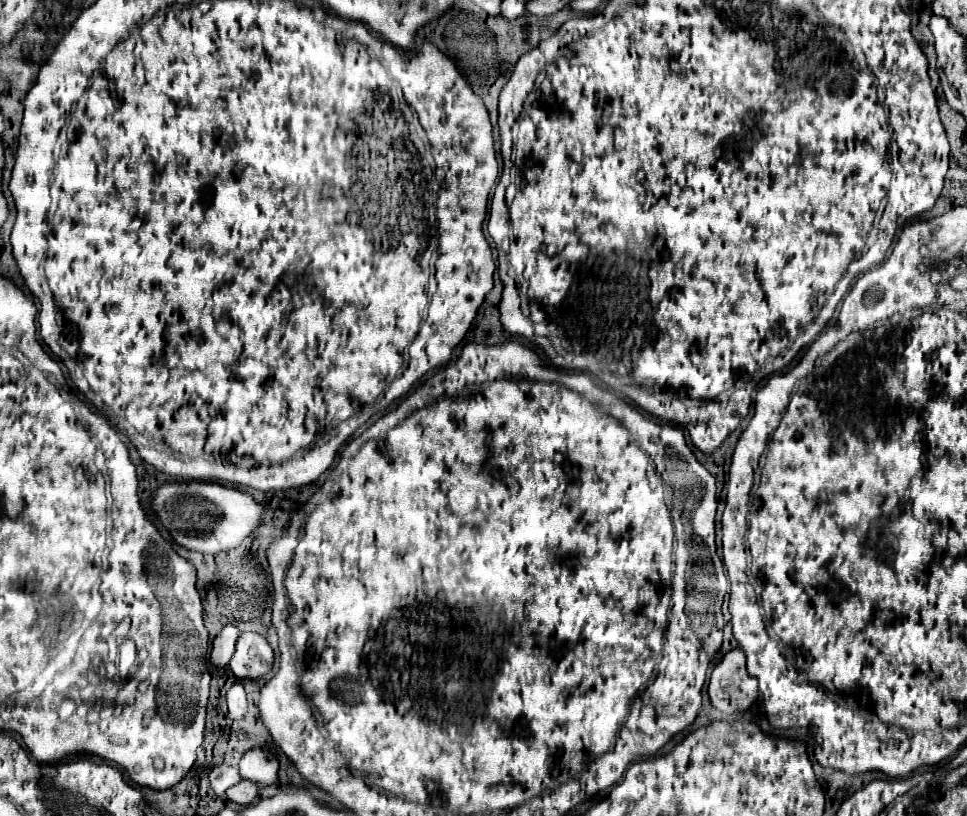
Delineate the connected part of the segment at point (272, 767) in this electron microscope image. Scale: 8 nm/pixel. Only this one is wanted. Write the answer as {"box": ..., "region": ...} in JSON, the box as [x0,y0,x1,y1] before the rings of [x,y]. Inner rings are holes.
{"box":[240,749,280,785],"region":[[[250,749],[242,761],[240,761],[240,775],[244,779],[250,779],[254,783],[260,785],[272,785],[278,781],[278,769],[280,769],[280,761],[274,753],[270,753],[268,749]]]}

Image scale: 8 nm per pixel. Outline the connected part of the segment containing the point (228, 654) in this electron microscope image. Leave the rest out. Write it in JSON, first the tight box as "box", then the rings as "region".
{"box":[212,625,240,667],"region":[[[226,625],[218,637],[214,639],[214,647],[212,647],[212,665],[214,667],[224,667],[228,665],[228,661],[232,659],[234,655],[234,649],[236,649],[236,641],[240,637],[240,631],[236,625]]]}

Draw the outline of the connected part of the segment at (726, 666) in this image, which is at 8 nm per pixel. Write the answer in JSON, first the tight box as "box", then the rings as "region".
{"box":[708,649,758,713],"region":[[[732,649],[714,663],[708,695],[712,705],[724,713],[744,711],[758,699],[754,683],[756,679],[746,671],[744,653],[740,649]]]}

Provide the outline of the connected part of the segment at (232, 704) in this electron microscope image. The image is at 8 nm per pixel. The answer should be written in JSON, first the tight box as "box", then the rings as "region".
{"box":[226,683,248,721],"region":[[[236,683],[234,687],[228,689],[226,693],[226,701],[228,701],[228,713],[234,721],[240,721],[246,717],[248,713],[248,701],[246,701],[246,691],[242,687],[242,683]]]}

